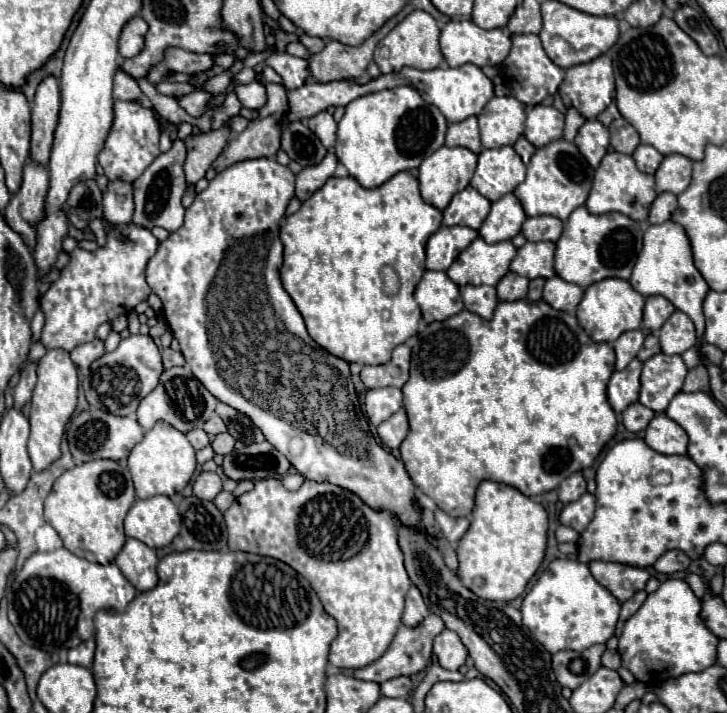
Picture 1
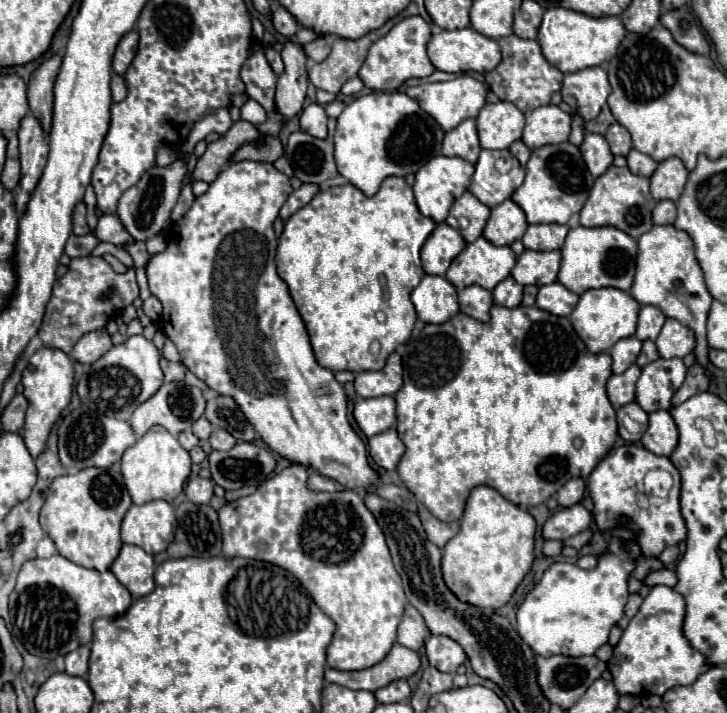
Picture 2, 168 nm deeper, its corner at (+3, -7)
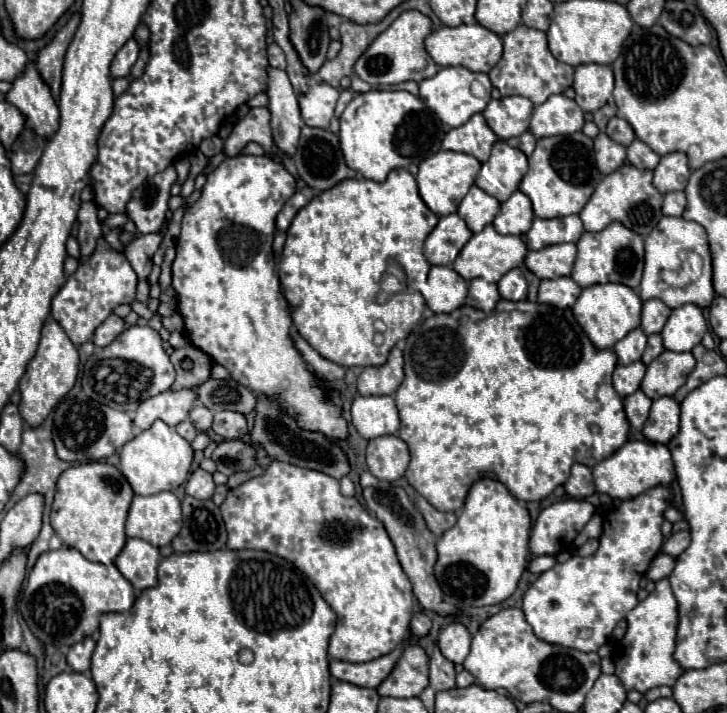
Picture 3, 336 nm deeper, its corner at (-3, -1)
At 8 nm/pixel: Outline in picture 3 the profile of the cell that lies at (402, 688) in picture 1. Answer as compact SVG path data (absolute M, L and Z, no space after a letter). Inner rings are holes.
M421 645L403 647L391 675L377 687L381 697L417 697L429 685L429 657Z

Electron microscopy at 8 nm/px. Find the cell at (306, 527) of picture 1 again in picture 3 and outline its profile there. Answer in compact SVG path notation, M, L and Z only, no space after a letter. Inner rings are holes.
M271 461L261 475L229 491L221 505L221 515L229 535L227 549L271 551L299 567L319 589L323 599L337 613L335 633L329 641L331 659L365 663L391 653L407 637L407 627L413 615L411 583L399 565L385 527L371 517L355 497L343 497L337 479L313 469Z

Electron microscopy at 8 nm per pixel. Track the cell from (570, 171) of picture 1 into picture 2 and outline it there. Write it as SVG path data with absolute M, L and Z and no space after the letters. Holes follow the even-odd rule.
M571 143L561 145L543 145L531 151L531 159L527 163L527 173L523 185L513 193L513 201L525 211L529 223L561 223L565 225L573 213L579 213L589 189L593 185L593 177L587 171L581 153Z

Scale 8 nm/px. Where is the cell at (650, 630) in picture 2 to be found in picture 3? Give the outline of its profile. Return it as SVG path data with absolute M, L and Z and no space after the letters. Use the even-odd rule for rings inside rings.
M659 579L655 583L655 591L649 593L649 597L627 615L627 633L621 639L619 651L615 655L615 675L621 679L627 691L635 689L639 693L645 693L659 685L675 685L675 681L683 673L681 665L673 659L677 621L677 599L673 597L669 579Z

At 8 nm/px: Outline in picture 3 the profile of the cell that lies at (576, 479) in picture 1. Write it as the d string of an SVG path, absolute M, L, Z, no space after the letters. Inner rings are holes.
M575 463L575 467L571 469L571 477L565 483L565 491L571 497L577 499L585 499L591 497L595 493L595 485L593 485L593 477L591 477L591 469L587 465Z

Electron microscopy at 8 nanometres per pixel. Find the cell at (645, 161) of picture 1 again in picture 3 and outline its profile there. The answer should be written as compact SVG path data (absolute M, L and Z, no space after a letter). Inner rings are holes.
M635 139L629 147L627 147L627 161L633 165L633 167L639 167L639 169L655 169L657 163L659 163L659 155L655 151L651 151L643 141Z

